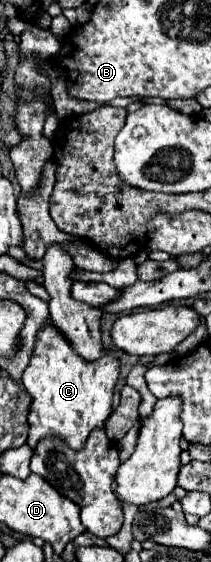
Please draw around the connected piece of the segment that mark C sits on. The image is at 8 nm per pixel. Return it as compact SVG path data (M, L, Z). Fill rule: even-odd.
M45 322L37 334L29 366L23 372L23 386L33 398L27 444L35 448L43 436L59 434L71 448L81 448L91 430L103 426L111 414L111 398L119 368L121 362L113 350L103 348L101 358L85 360L53 322Z

